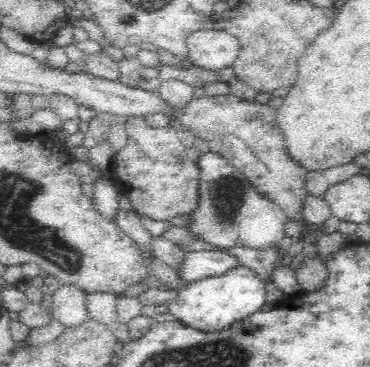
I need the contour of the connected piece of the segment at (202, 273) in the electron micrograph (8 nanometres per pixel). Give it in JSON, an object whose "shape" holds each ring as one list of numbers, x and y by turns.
{"shape":[[209,248,209,250,188,251,185,264,177,270,191,283,201,278,221,276,241,265,244,265,241,259,234,252,230,252,230,249]]}

